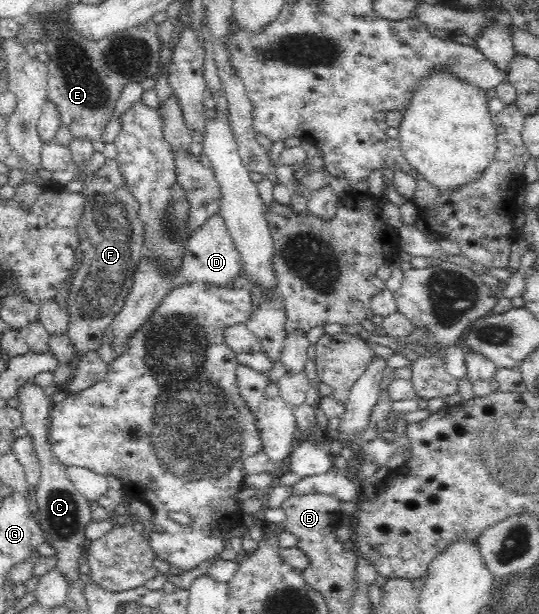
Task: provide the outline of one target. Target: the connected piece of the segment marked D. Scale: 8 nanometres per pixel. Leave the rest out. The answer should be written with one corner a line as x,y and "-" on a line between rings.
214,213
194,231
185,243
185,253
180,269
181,280
188,281
190,284
213,284
213,287
223,288
239,275
240,254
223,217
219,213

